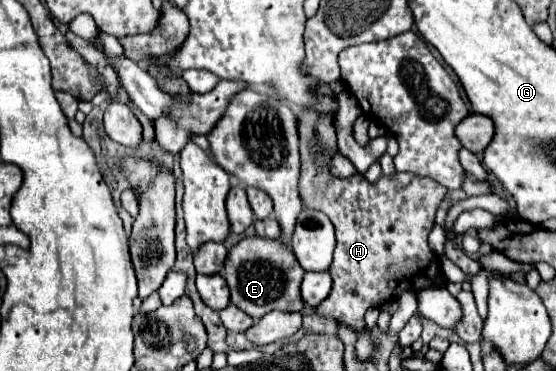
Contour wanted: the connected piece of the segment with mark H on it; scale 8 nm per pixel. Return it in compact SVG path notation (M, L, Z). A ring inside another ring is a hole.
M300 110L298 132L302 158L300 198L306 208L320 210L330 218L338 240L334 262L328 270L334 286L330 296L316 308L316 314L364 330L366 310L394 302L410 290L444 288L440 264L428 246L428 234L446 188L430 178L402 172L394 172L392 176L382 174L376 184L370 184L364 176L336 178L330 172L330 162L338 154L332 112L316 114L316 110ZM422 274L426 274L426 282L410 282Z

